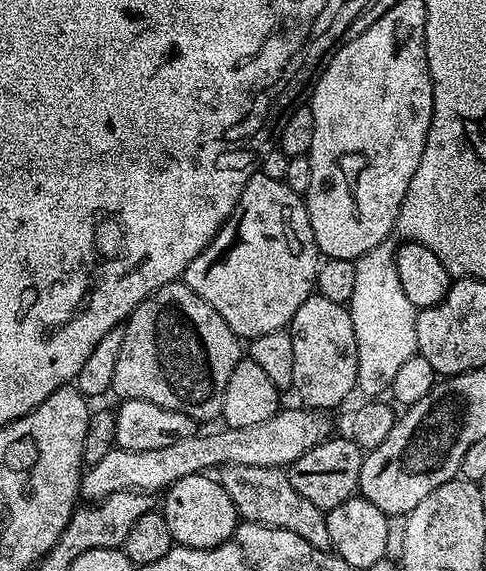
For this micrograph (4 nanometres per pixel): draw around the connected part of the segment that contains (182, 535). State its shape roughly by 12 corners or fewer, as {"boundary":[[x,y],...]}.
{"boundary":[[206,473],[167,487],[172,543],[211,550],[241,521]]}

